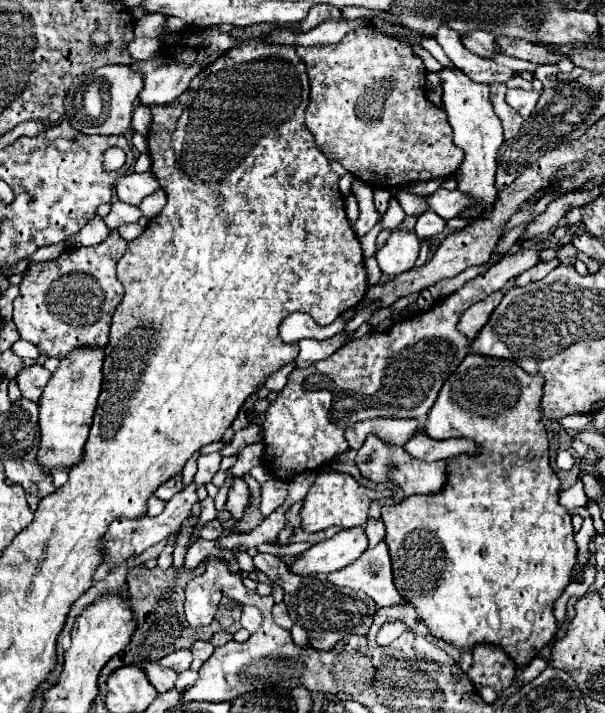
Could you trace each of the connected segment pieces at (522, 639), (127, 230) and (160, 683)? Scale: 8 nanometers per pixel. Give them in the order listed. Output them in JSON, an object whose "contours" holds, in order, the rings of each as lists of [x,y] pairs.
{"contours":[[[[468,354],[444,382],[424,432],[436,440],[468,438],[476,442],[478,452],[468,456],[468,470],[456,464],[446,472],[446,484],[440,492],[408,496],[382,510],[396,588],[416,608],[430,632],[458,648],[486,642],[502,646],[522,666],[538,656],[556,634],[558,622],[552,616],[552,604],[572,582],[578,554],[570,512],[558,502],[560,478],[550,466],[540,412],[542,386],[540,374],[526,374],[510,360]]],[[[122,224],[120,228],[118,228],[118,234],[126,240],[126,242],[130,242],[130,240],[134,240],[134,238],[138,238],[140,234],[142,234],[142,226],[140,224]]],[[[148,662],[148,664],[144,664],[144,672],[146,672],[150,684],[152,684],[158,692],[170,690],[170,688],[174,686],[174,682],[176,682],[176,672],[172,672],[170,668],[160,666],[158,662]]]]}

